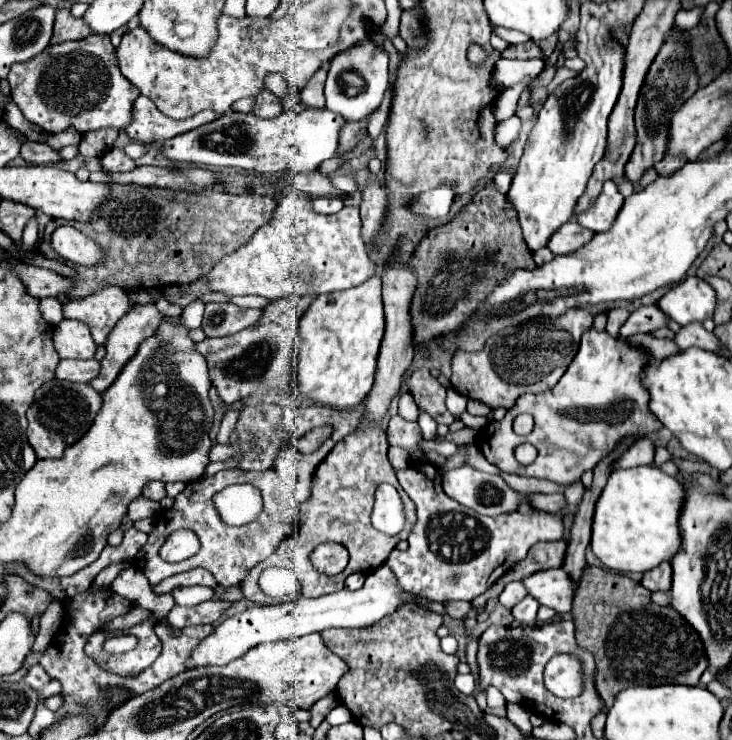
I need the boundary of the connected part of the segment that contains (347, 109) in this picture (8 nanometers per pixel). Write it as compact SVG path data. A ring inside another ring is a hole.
M369 40L369 42L363 42L347 52L341 52L339 56L335 56L331 60L331 68L329 68L329 76L327 76L327 82L325 82L325 108L329 108L331 112L337 112L341 114L343 118L351 120L351 122L357 122L361 118L365 118L367 114L371 114L383 100L383 92L387 90L387 84L389 84L389 74L387 74L387 64L389 64L389 56L375 48L375 44ZM343 72L355 72L357 76L363 78L363 88L357 96L349 98L345 94L345 84L341 82L341 74Z

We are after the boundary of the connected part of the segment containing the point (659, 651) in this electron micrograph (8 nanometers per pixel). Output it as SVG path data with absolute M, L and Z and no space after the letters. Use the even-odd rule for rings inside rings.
M585 566L581 584L575 592L573 616L575 616L575 636L581 648L593 652L597 662L595 686L605 700L605 706L611 708L615 694L629 686L661 686L661 684L687 684L697 686L701 674L707 670L707 656L703 654L703 644L697 632L671 608L671 606L655 606L651 600L651 592L647 592L639 582L629 576L615 574L607 568Z

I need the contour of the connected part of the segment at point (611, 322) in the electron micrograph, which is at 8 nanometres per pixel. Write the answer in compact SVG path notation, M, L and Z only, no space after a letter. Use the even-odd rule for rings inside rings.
M613 308L613 310L607 312L607 332L609 332L611 336L617 338L619 328L621 328L623 322L627 320L627 312L629 312L627 308Z

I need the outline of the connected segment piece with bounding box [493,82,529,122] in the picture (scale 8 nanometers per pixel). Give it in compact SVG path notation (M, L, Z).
M519 84L519 86L513 86L509 90L505 90L497 100L495 100L495 108L493 108L493 116L495 116L495 122L503 122L507 118L511 118L515 114L515 108L517 108L517 100L521 96L521 92L529 86L527 84Z

